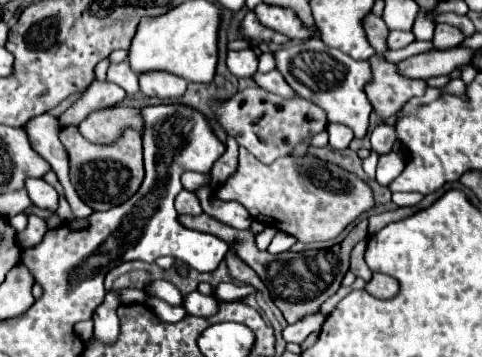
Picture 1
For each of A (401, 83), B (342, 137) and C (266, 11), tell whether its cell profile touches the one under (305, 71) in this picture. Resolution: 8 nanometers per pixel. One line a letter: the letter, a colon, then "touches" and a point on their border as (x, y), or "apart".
A: touches (367, 84)
B: touches (345, 125)
C: touches (304, 40)

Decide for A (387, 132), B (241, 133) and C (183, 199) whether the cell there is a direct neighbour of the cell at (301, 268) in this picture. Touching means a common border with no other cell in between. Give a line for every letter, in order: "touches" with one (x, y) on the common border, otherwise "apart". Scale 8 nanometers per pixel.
A: apart
B: apart
C: touches (190, 214)

